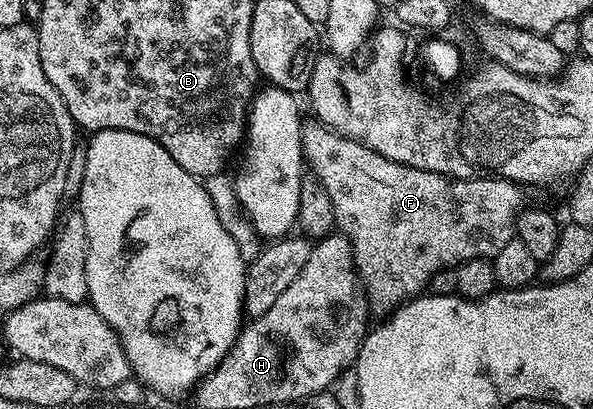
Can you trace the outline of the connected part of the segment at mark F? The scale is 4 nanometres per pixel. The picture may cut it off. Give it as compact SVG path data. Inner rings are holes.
M315 119L309 121L309 125L307 122L300 131L302 135L302 147L304 148L304 160L307 168L310 170L311 176L317 177L322 183L322 187L326 187L326 193L330 195L330 203L334 203L336 229L343 236L347 237L348 242L352 244L352 258L356 260L356 272L363 285L362 293L366 301L368 297L369 302L367 301L367 304L370 306L373 314L380 313L379 315L387 315L393 309L411 301L413 297L421 296L427 290L430 279L434 279L434 271L438 271L439 269L454 269L464 261L469 261L475 257L486 257L489 259L496 257L498 251L502 251L502 247L506 247L506 243L510 243L516 237L518 214L525 208L525 190L517 185L515 181L505 181L499 175L484 177L481 181L459 181L456 178L459 176L456 175L448 176L443 173L431 173L418 167L399 165L382 155L378 155L378 151L366 147L361 141L343 137L335 129L330 129L327 125L322 125Z

